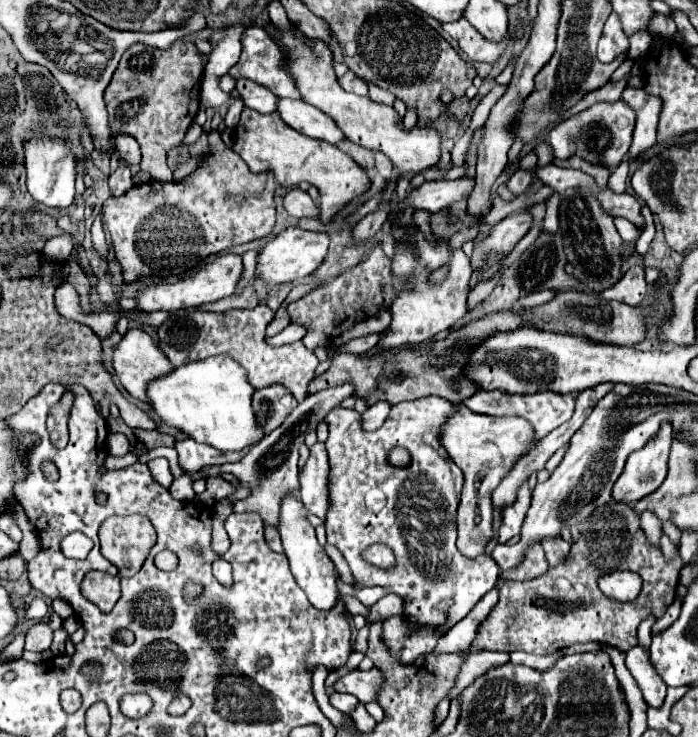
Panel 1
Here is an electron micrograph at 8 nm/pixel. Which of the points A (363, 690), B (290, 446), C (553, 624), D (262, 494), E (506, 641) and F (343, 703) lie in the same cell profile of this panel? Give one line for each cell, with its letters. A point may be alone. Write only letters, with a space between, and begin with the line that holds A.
A
B D
C E
F

